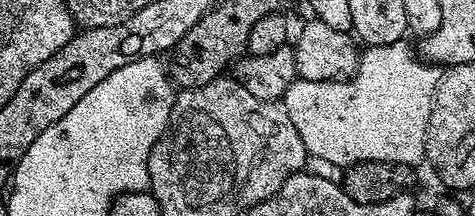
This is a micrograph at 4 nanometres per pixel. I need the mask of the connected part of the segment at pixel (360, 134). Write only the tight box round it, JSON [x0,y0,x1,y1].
[288,41,440,168]

